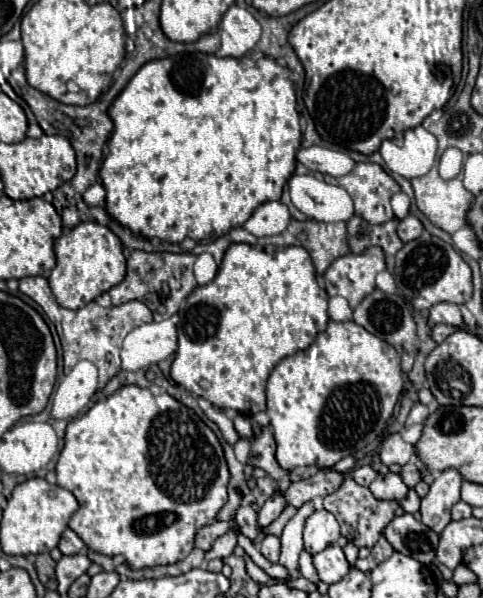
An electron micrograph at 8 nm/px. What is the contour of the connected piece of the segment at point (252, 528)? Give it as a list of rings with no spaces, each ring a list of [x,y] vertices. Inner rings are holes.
[[[240,506],[236,512],[236,524],[240,528],[240,534],[244,534],[250,540],[258,538],[258,514],[250,506]]]

